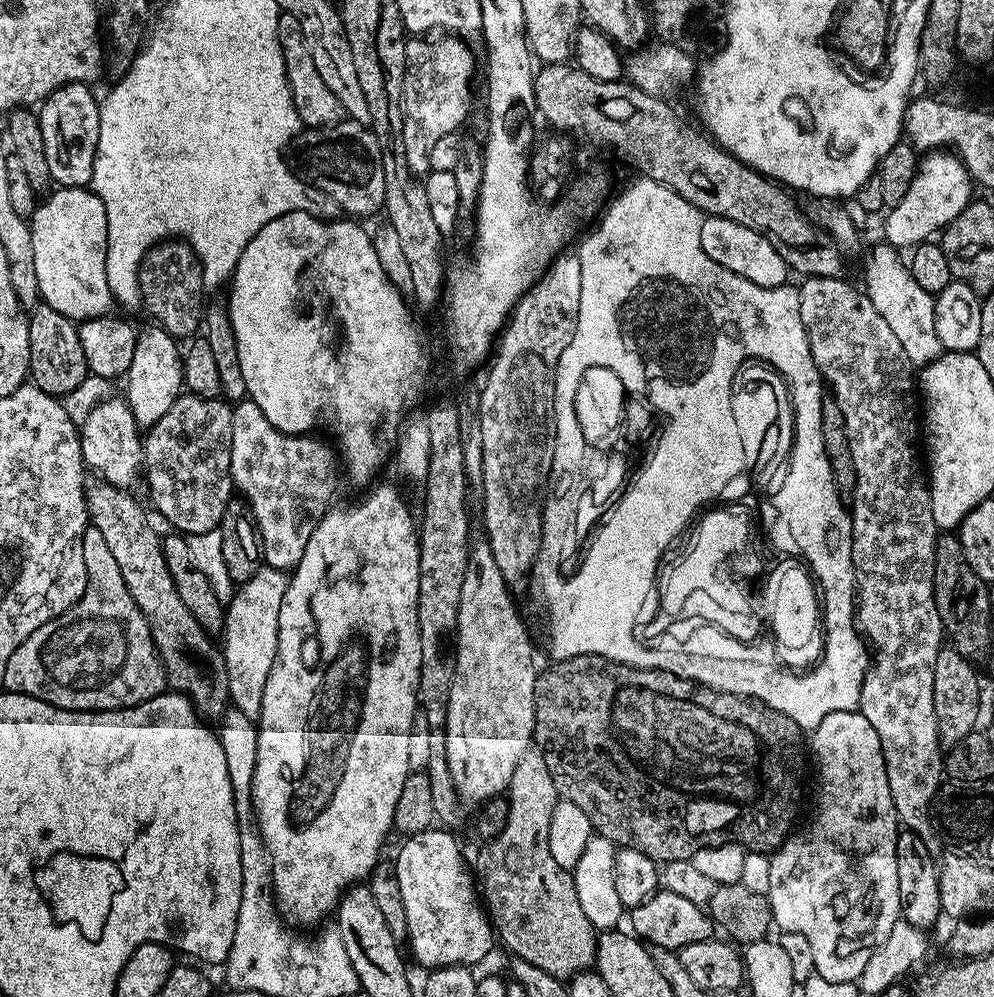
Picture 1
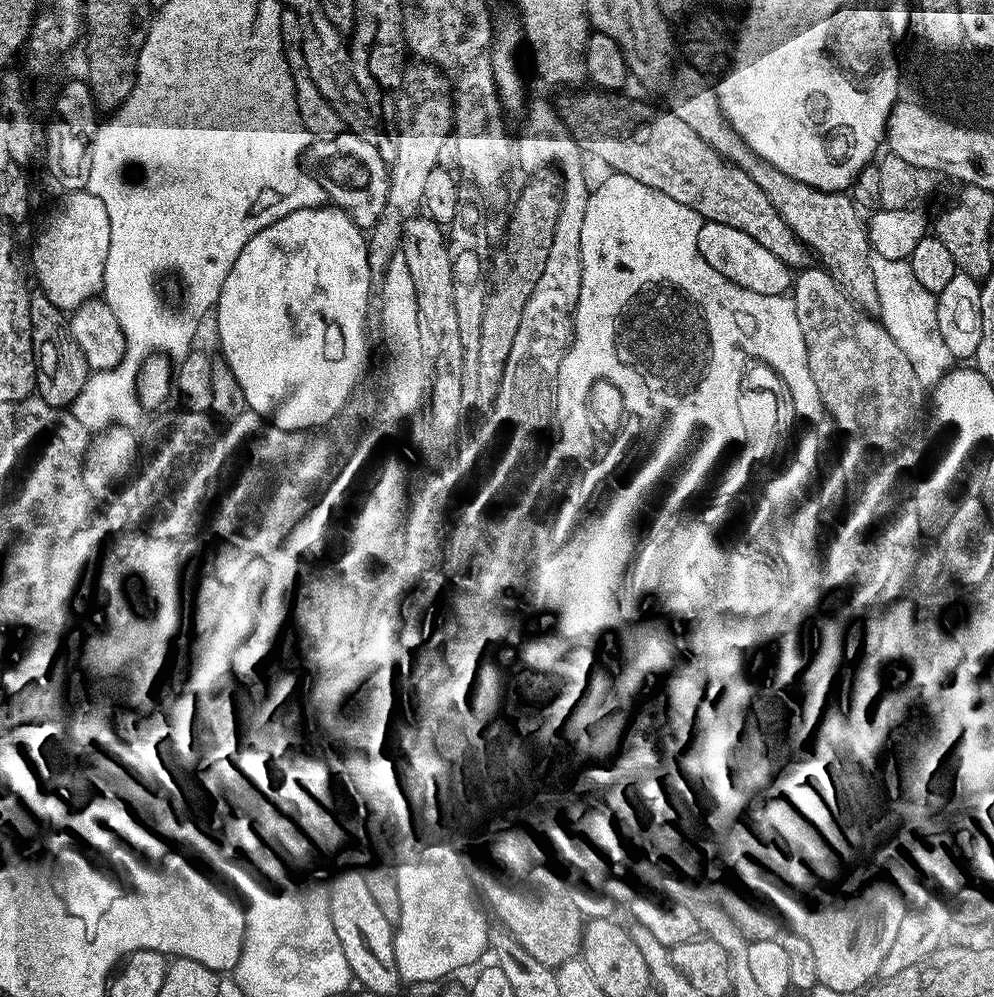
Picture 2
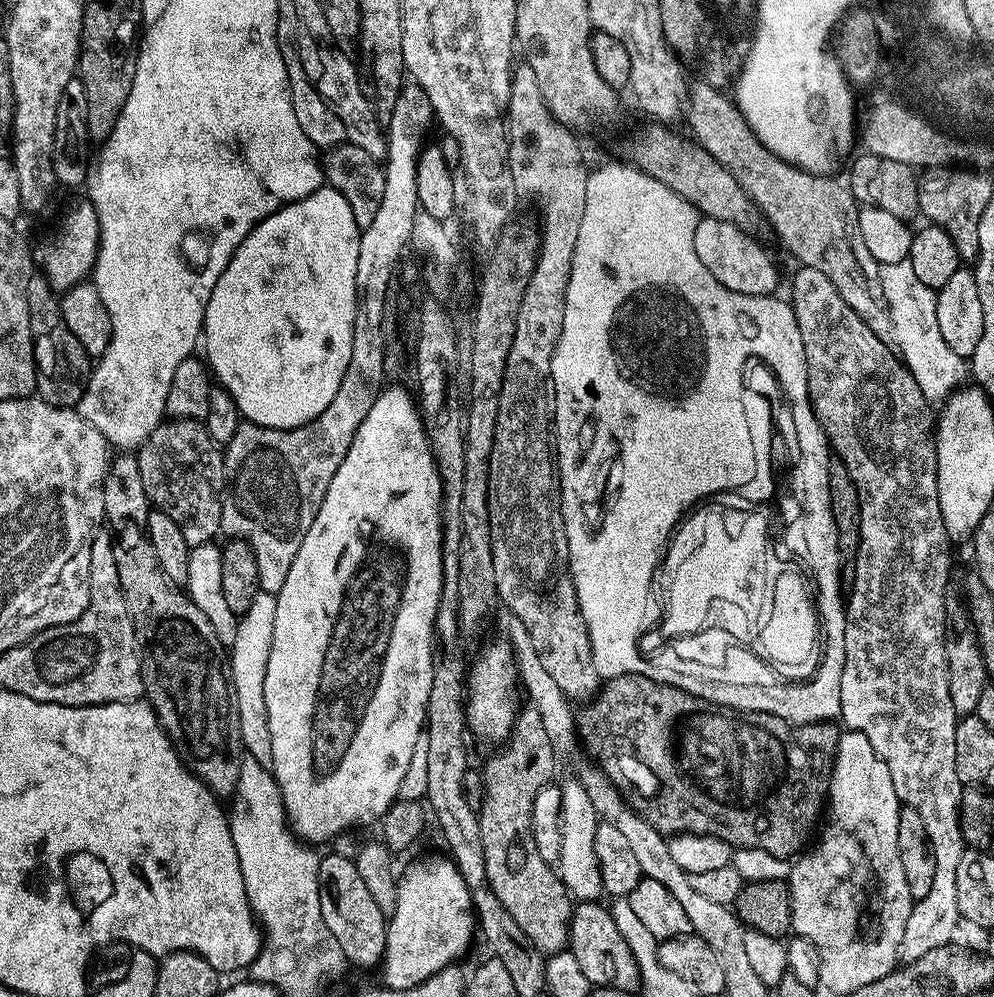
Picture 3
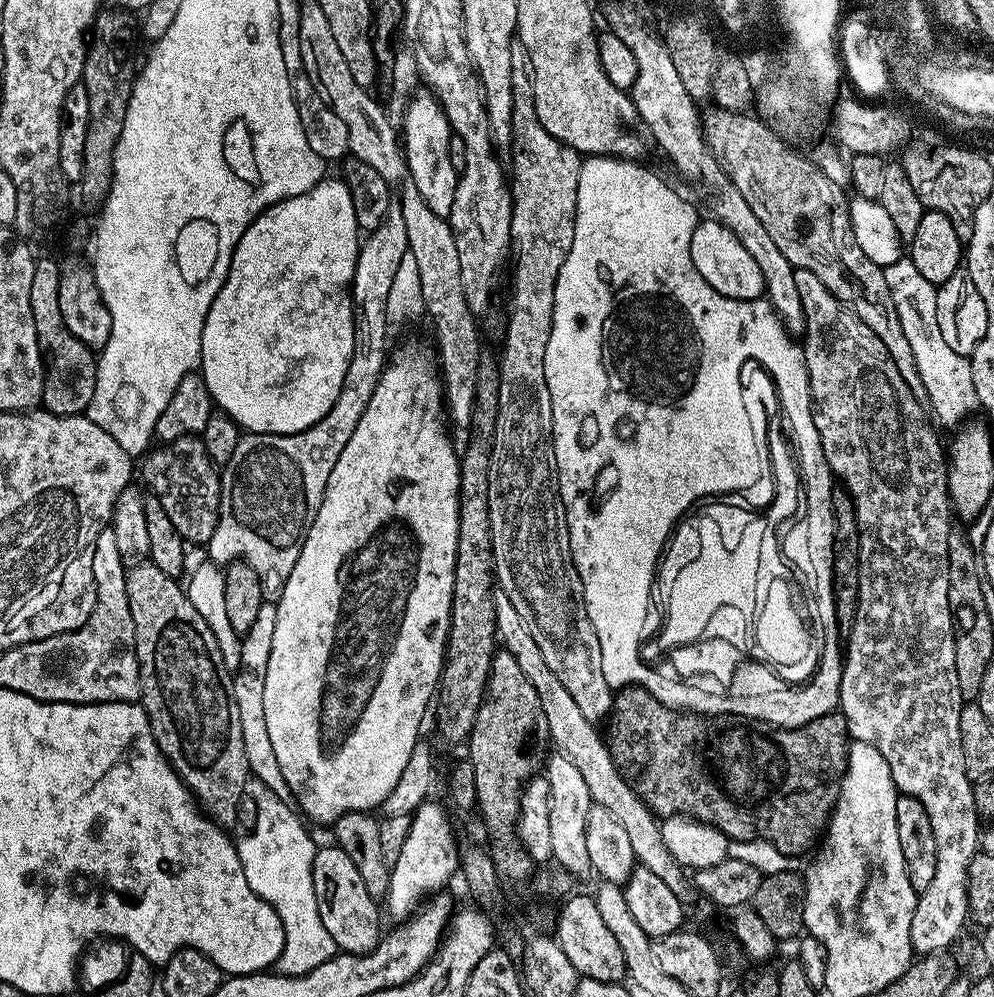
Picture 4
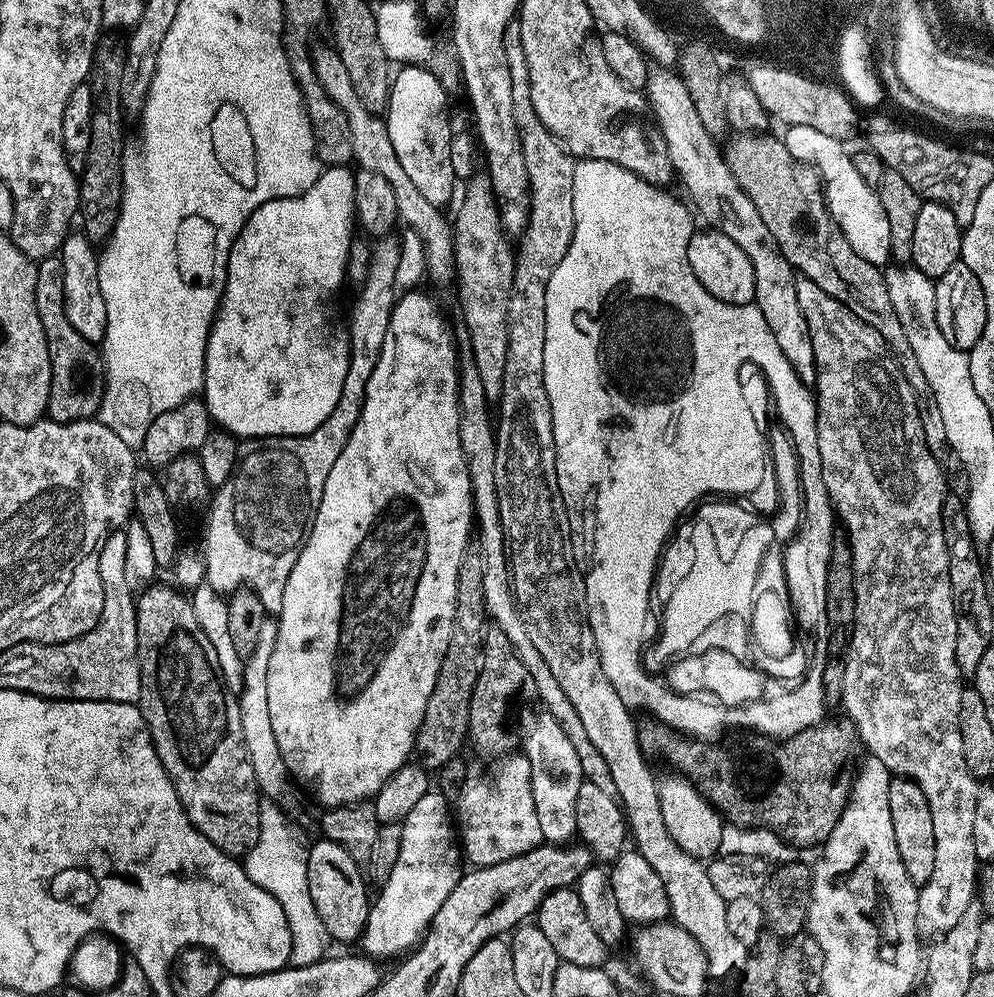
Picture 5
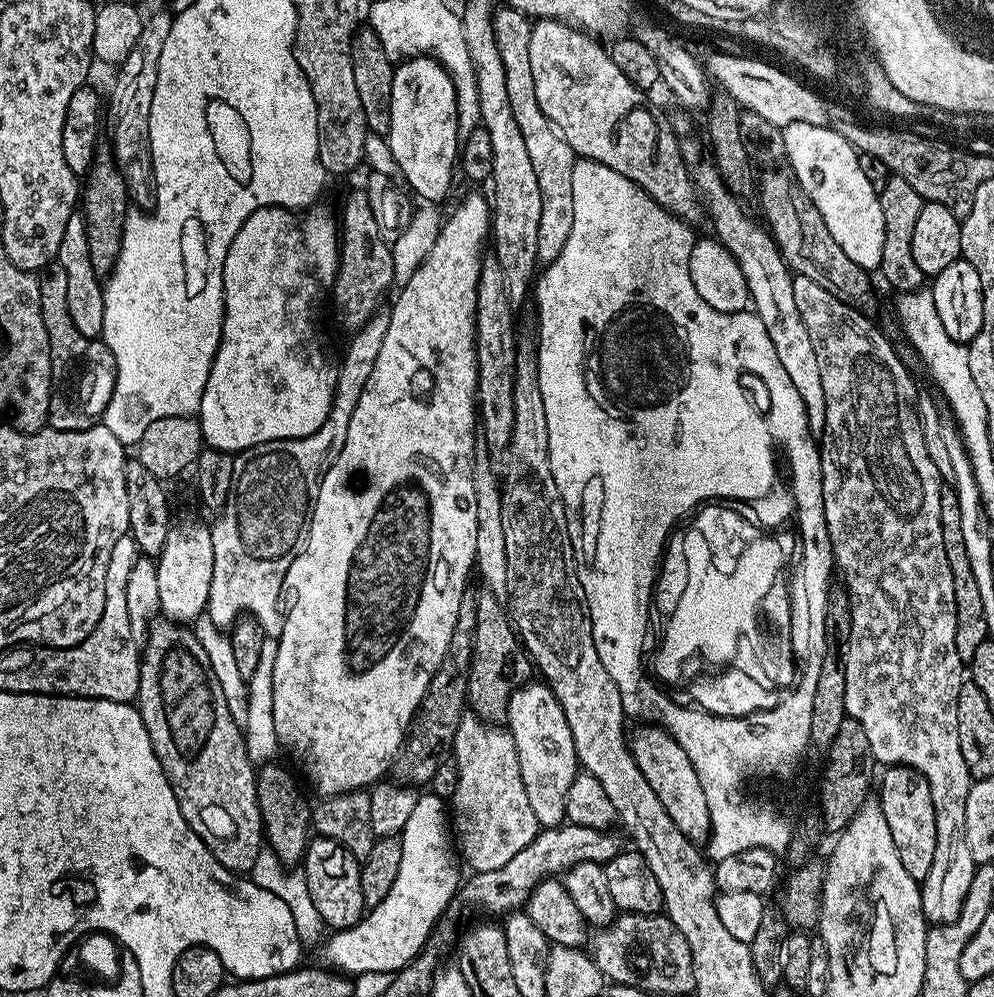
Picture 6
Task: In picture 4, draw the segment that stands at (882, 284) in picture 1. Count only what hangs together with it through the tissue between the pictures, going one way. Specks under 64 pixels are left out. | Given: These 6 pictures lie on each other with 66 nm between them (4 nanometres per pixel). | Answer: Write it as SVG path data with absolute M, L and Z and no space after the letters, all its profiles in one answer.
M901 258L885 268L884 277L886 286L890 286L890 298L894 298L894 310L898 310L898 322L902 322L902 331L914 353L914 366L918 366L922 386L926 386L927 407L937 425L945 424L949 430L955 429L971 417L968 415L972 411L977 411L978 401L971 359L950 350L942 338L942 329L938 327L937 285L926 282L910 258Z

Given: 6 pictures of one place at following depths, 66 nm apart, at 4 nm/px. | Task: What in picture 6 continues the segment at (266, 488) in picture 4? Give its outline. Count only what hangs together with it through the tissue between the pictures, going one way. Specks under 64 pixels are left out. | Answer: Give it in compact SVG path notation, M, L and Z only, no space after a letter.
M377 310L361 328L355 329L353 336L356 337L349 342L348 349L344 352L344 361L341 359L338 364L332 409L326 422L322 422L322 426L318 426L314 434L297 440L271 440L248 448L235 457L232 485L226 498L226 506L215 517L216 524L211 525L214 550L213 580L210 582L206 615L219 629L230 629L241 616L247 614L261 624L265 633L279 633L286 570L290 570L290 562L294 562L297 552L302 547L322 478L328 472L328 467L336 461L346 442L346 430L350 430L354 406L358 406L358 398L362 398L362 390L366 390L366 382L370 382L374 362L378 362L378 350L382 350L382 338L386 338L386 326L390 326L388 312Z

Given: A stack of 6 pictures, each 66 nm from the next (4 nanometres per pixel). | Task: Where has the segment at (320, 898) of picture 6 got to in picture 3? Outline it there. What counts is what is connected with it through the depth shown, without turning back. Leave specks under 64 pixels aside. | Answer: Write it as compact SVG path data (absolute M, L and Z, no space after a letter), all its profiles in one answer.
M328 854L320 861L320 896L321 912L327 929L338 938L342 954L349 965L357 964L360 968L372 968L381 963L386 950L388 922L378 910L366 882L358 875L355 860L340 858Z

